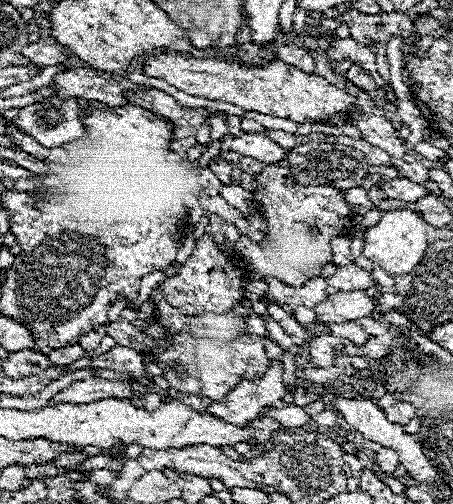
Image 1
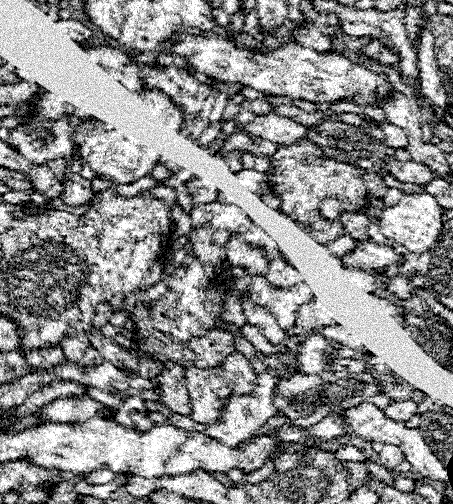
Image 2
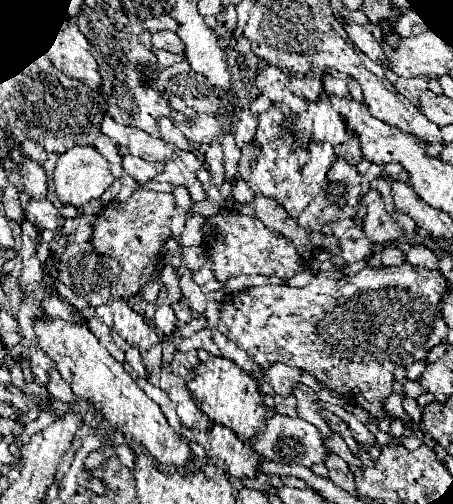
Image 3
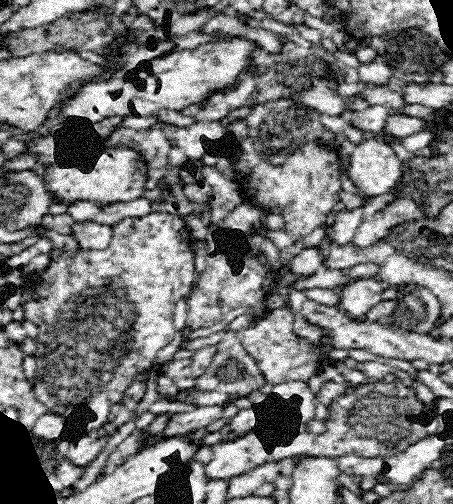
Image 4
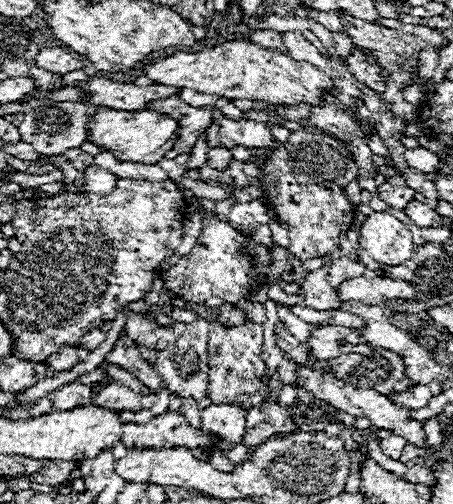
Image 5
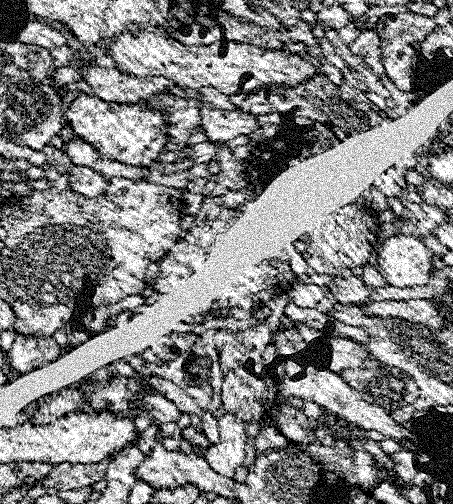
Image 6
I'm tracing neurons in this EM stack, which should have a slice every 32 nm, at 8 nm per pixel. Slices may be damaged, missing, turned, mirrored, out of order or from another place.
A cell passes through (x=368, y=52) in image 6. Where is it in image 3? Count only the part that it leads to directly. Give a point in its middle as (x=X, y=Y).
(x=9, y=332)

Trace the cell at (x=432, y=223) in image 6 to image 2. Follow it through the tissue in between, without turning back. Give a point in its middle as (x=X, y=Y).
(x=409, y=173)

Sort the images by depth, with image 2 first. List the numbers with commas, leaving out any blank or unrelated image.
2, 1, 3, 5, 4, 6

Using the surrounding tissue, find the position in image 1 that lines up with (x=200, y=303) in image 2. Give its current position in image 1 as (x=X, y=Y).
(x=217, y=283)

